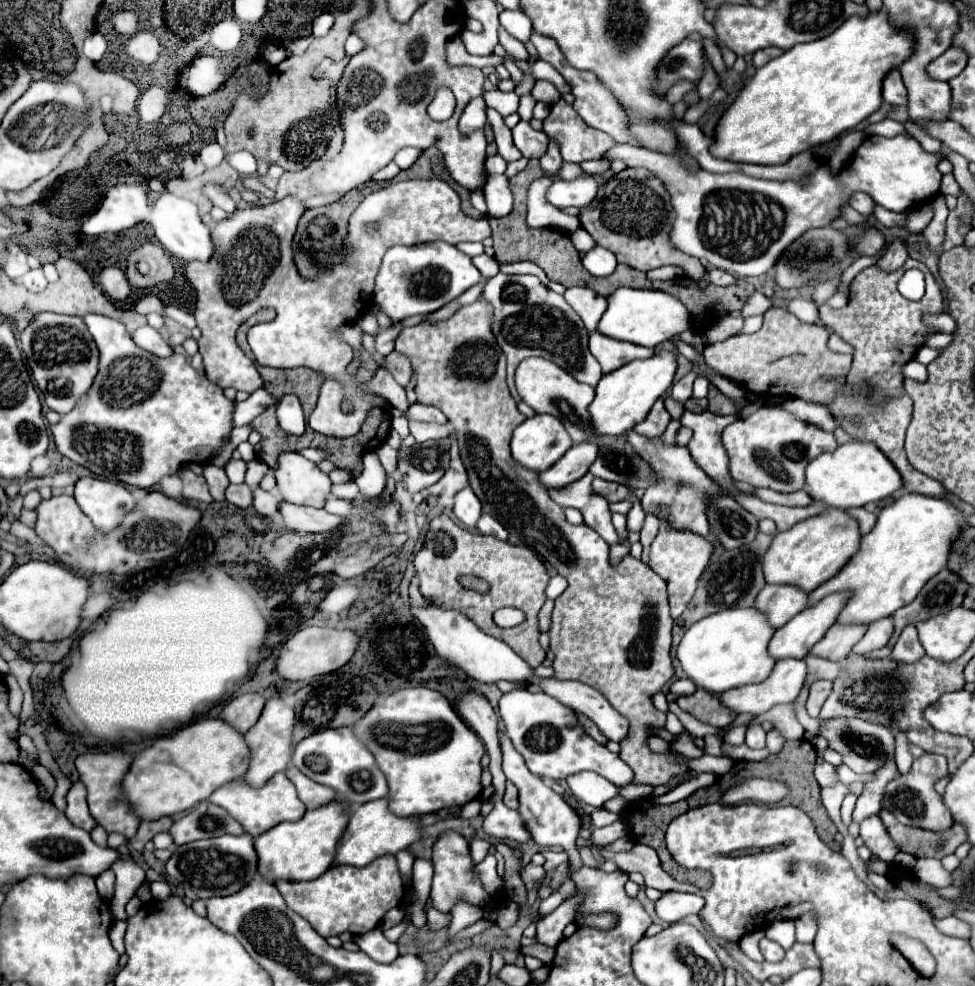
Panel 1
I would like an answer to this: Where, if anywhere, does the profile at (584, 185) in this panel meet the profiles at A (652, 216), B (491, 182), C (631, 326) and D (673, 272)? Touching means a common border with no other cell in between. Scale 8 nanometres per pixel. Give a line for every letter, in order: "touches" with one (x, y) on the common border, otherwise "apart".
A: touches (592, 200)
B: apart
C: apart
D: apart

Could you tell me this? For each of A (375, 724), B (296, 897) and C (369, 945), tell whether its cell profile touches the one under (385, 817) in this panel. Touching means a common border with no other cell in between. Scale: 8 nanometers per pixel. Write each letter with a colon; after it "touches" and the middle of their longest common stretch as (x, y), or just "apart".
A: touches (395, 813)
B: touches (365, 865)
C: apart

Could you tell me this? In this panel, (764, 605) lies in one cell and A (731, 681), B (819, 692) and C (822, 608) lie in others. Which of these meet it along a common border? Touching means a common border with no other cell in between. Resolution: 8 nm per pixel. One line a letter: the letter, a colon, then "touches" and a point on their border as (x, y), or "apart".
A: touches (764, 617)
B: apart
C: touches (791, 619)

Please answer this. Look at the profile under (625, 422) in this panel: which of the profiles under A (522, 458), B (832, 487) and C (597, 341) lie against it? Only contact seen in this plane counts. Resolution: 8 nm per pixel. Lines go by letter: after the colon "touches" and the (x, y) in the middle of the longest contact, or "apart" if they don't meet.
A: apart
B: apart
C: touches (628, 363)

